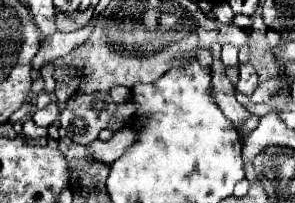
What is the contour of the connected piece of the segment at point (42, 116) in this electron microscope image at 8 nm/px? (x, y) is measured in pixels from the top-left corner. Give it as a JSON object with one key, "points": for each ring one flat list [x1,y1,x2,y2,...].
{"points":[[52,101,48,107,38,109,38,111,32,115,32,121,34,121,36,125,40,125,40,127,48,127,48,125,52,125,52,123,58,119,58,115,60,115,58,103]]}

